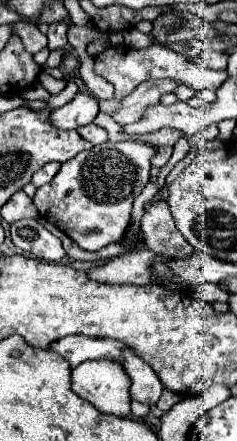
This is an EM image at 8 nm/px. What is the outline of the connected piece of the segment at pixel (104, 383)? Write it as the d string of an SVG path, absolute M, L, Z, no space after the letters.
M92 359L80 363L72 369L72 391L102 413L116 417L130 413L130 377L116 361Z

